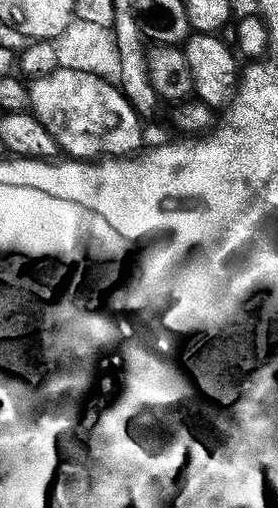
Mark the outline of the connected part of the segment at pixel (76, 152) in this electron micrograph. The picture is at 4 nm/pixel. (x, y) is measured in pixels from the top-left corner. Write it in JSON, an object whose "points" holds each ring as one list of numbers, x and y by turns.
{"points":[[59,67,50,74,31,80,28,88,33,115,55,137,59,148,71,158,128,157,143,148,143,118,139,117,117,84,106,82,88,71]]}

